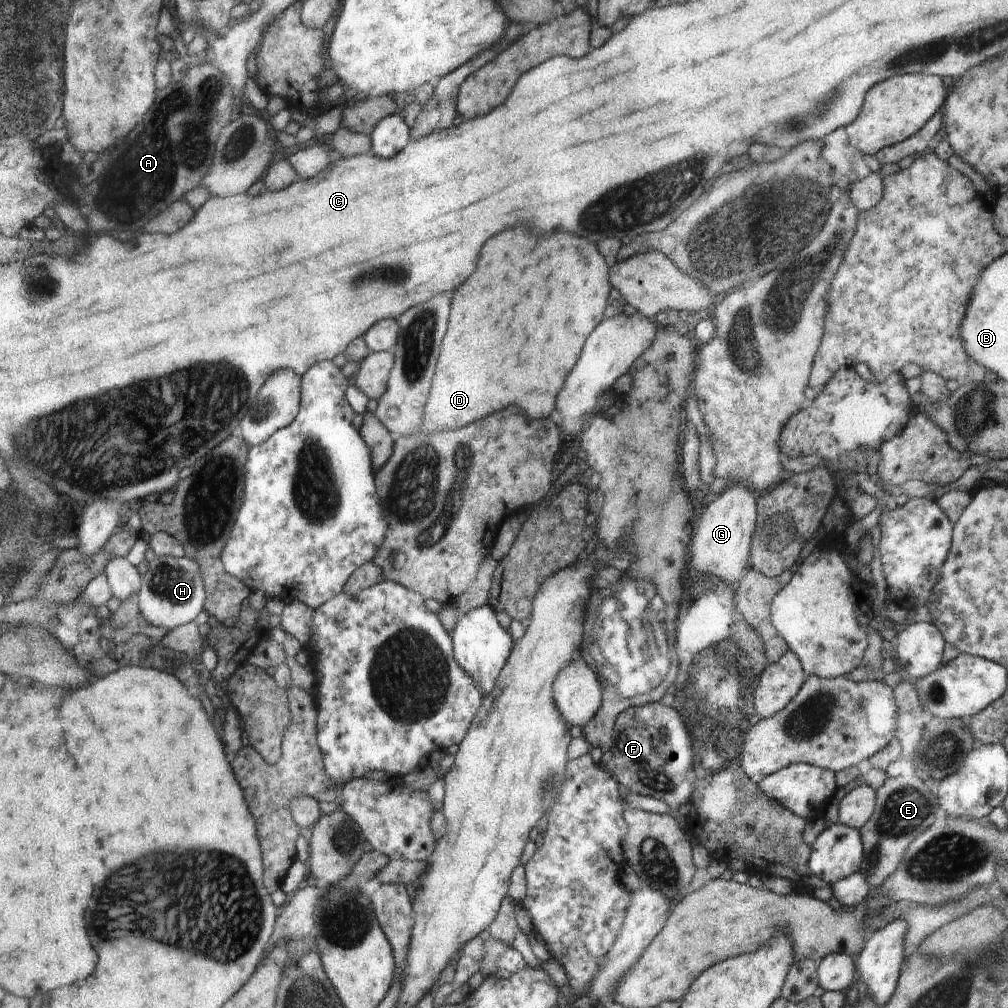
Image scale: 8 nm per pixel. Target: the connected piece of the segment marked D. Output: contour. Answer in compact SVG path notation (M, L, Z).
M512 228L494 236L494 240L482 248L478 272L454 292L450 336L446 336L446 344L442 344L442 360L437 360L438 376L433 376L434 392L428 392L423 416L425 423L421 430L458 430L496 410L504 410L510 404L522 408L532 420L555 418L556 394L580 358L584 340L600 324L608 292L606 260L586 238L564 232L556 232L550 238L536 238L526 228Z

